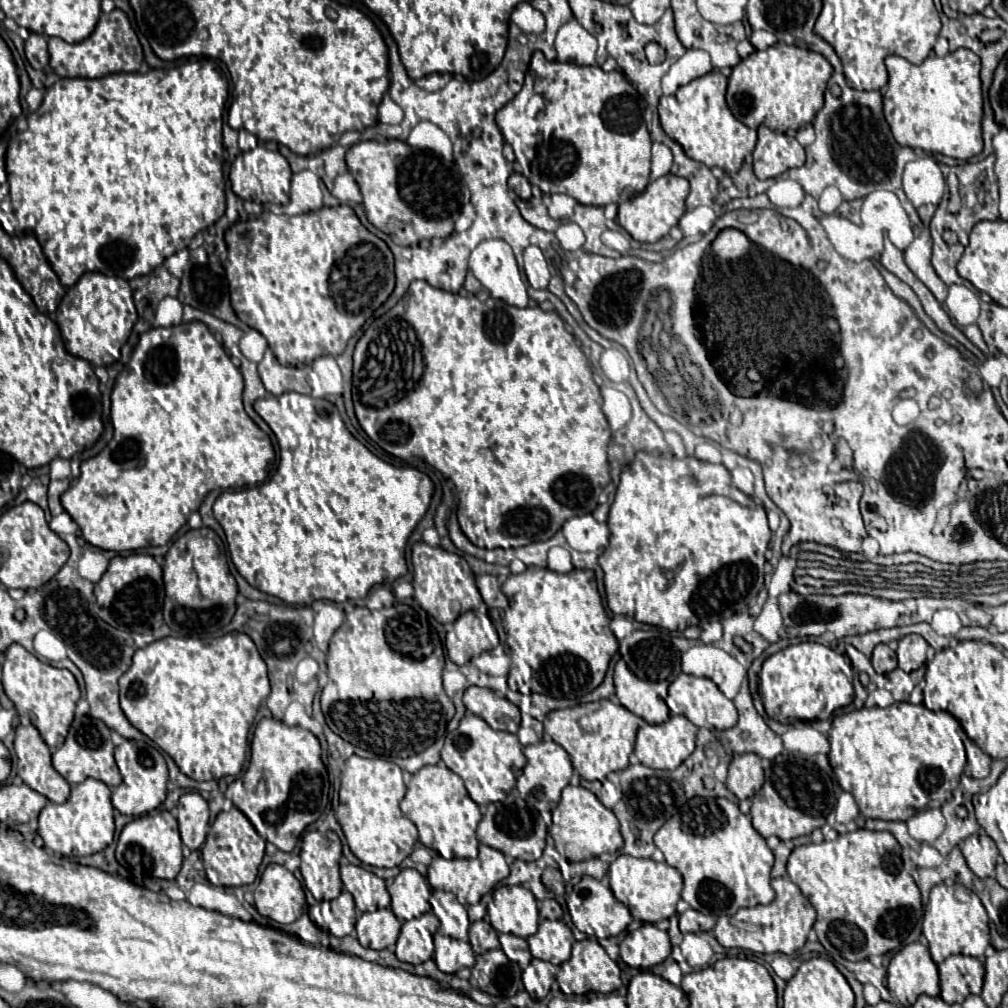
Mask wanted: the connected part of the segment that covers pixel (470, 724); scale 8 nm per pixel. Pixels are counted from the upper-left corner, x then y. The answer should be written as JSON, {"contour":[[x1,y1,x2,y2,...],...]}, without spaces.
{"contour":[[466,713,458,729,446,735,446,743,442,747,442,761,448,769,462,777,468,795,478,805,502,801,516,787,516,779,526,765,518,737,506,731,492,729,482,717,474,713]]}

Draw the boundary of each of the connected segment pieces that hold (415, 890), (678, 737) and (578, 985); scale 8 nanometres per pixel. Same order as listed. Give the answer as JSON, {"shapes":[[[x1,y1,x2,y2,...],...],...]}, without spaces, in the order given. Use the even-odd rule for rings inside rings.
{"shapes":[[[402,869,398,877,388,881,388,893,392,897,392,913,400,921,410,921,430,911,430,887,416,869]],[[672,715,660,725,644,723,638,729,634,755,652,769,676,769,692,751,698,727,682,715]],[[594,939,576,941,572,957,560,965,556,980,564,995,612,993,620,987,620,967]]]}

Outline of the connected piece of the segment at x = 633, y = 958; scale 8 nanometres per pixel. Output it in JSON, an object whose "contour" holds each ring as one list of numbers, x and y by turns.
{"contour":[[646,923,636,931,628,931,620,943,620,957,626,965,648,969,662,963,670,955,670,939,666,931]]}

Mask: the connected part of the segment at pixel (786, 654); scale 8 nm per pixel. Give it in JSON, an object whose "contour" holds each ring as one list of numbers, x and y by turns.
{"contour":[[802,641,796,645,790,645,776,655,768,657,762,665,760,671,760,697,764,703,764,709,770,719,776,719,780,723,794,723,794,721,814,721,814,719,828,719,832,717,834,711,850,705,854,701,854,671,848,663,848,659,836,651,832,651,826,645,812,643,812,641]]}

